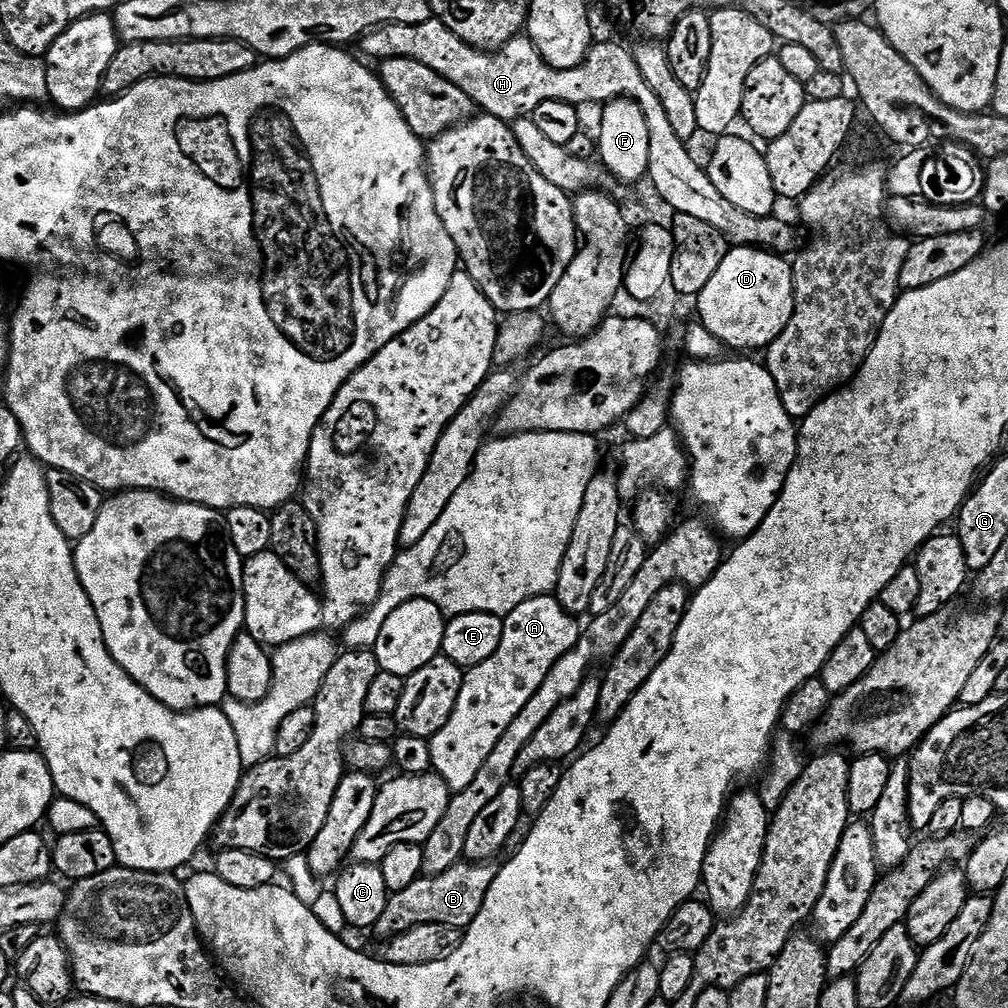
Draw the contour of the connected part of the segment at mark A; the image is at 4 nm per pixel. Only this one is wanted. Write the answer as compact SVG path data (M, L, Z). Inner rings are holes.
M555 595L535 596L522 602L503 617L502 642L486 662L467 669L462 690L456 699L454 714L430 738L432 768L443 778L453 793L466 790L482 762L490 758L490 750L498 744L498 738L506 734L506 726L518 718L522 706L530 700L562 654L566 654L579 642L582 628L577 617L571 616L555 598Z

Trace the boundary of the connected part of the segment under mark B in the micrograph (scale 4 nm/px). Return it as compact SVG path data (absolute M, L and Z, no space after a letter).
M461 862L450 866L450 870L437 876L421 875L419 880L406 886L406 890L398 890L389 895L386 910L382 910L382 916L378 918L375 931L381 932L384 938L391 938L398 932L405 932L423 924L449 924L452 928L461 930L468 928L474 922L478 910L482 910L482 902L494 882L497 871L497 865L492 862Z

